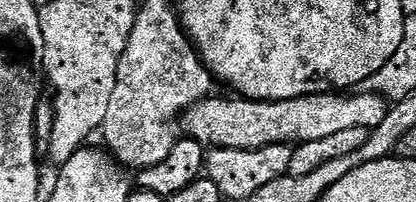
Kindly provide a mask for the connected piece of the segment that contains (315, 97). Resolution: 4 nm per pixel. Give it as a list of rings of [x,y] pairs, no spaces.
[[[332,92],[310,94],[293,100],[258,102],[255,98],[212,96],[193,104],[182,119],[186,137],[197,140],[204,148],[217,150],[260,150],[266,146],[282,146],[325,140],[345,128],[375,130],[385,120],[388,99],[370,92]]]

